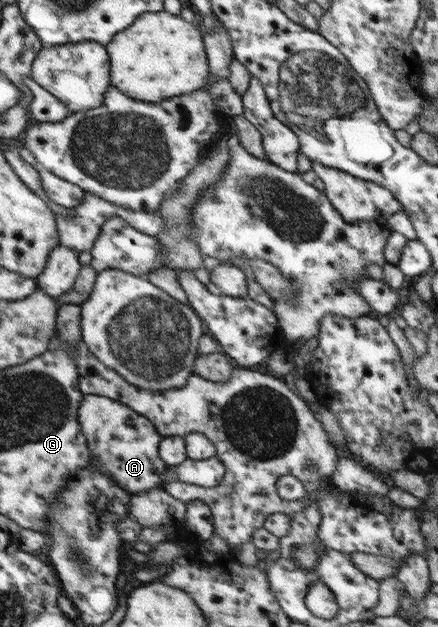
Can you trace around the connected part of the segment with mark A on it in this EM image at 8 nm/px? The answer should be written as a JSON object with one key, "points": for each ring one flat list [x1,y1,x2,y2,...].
{"points":[[87,394,80,410,80,424,93,452,96,468,108,473,132,494,164,488,161,481,170,468,161,455,165,437,159,433,151,418,122,401,116,401,116,398]]}

